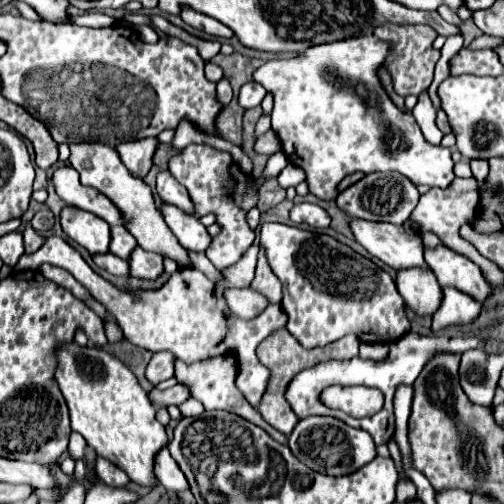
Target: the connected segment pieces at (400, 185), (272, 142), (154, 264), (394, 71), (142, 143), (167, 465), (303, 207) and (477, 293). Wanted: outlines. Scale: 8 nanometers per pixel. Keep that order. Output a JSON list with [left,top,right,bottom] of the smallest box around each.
[[336,173,420,225],[254,133,280,153],[128,247,164,281],[374,25,440,97],[116,137,158,177],[156,449,190,491],[290,203,330,229],[424,245,492,303]]

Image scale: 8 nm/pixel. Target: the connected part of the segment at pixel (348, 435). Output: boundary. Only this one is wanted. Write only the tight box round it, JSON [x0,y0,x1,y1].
[288,417,376,475]

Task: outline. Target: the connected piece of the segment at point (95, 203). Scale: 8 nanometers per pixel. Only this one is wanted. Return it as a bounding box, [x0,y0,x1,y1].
[50,165,120,227]

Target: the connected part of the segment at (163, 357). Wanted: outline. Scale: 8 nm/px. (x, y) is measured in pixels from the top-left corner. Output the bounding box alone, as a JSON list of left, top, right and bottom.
[146,351,176,385]

